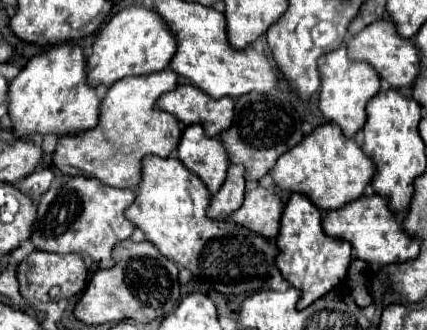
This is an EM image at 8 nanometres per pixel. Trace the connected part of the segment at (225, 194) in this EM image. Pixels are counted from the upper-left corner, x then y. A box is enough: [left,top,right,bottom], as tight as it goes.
[207,165,245,219]

